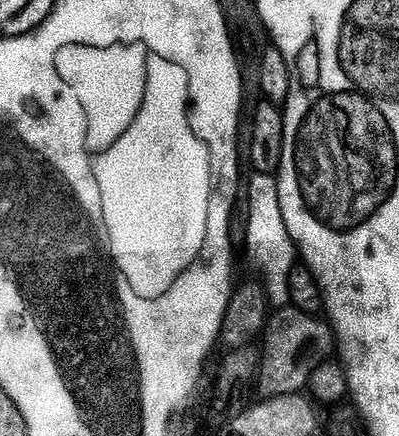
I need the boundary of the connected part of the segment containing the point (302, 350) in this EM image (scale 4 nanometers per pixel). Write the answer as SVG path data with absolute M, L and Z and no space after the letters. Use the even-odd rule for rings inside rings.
M287 305L275 310L269 316L264 330L274 331L272 333L272 337L274 337L274 359L272 359L272 363L260 363L260 366L257 368L256 381L258 377L259 396L296 395L305 392L314 370L322 363L327 362L335 350L336 340L329 322L323 321L321 318L315 317L308 312L298 311L296 307Z

